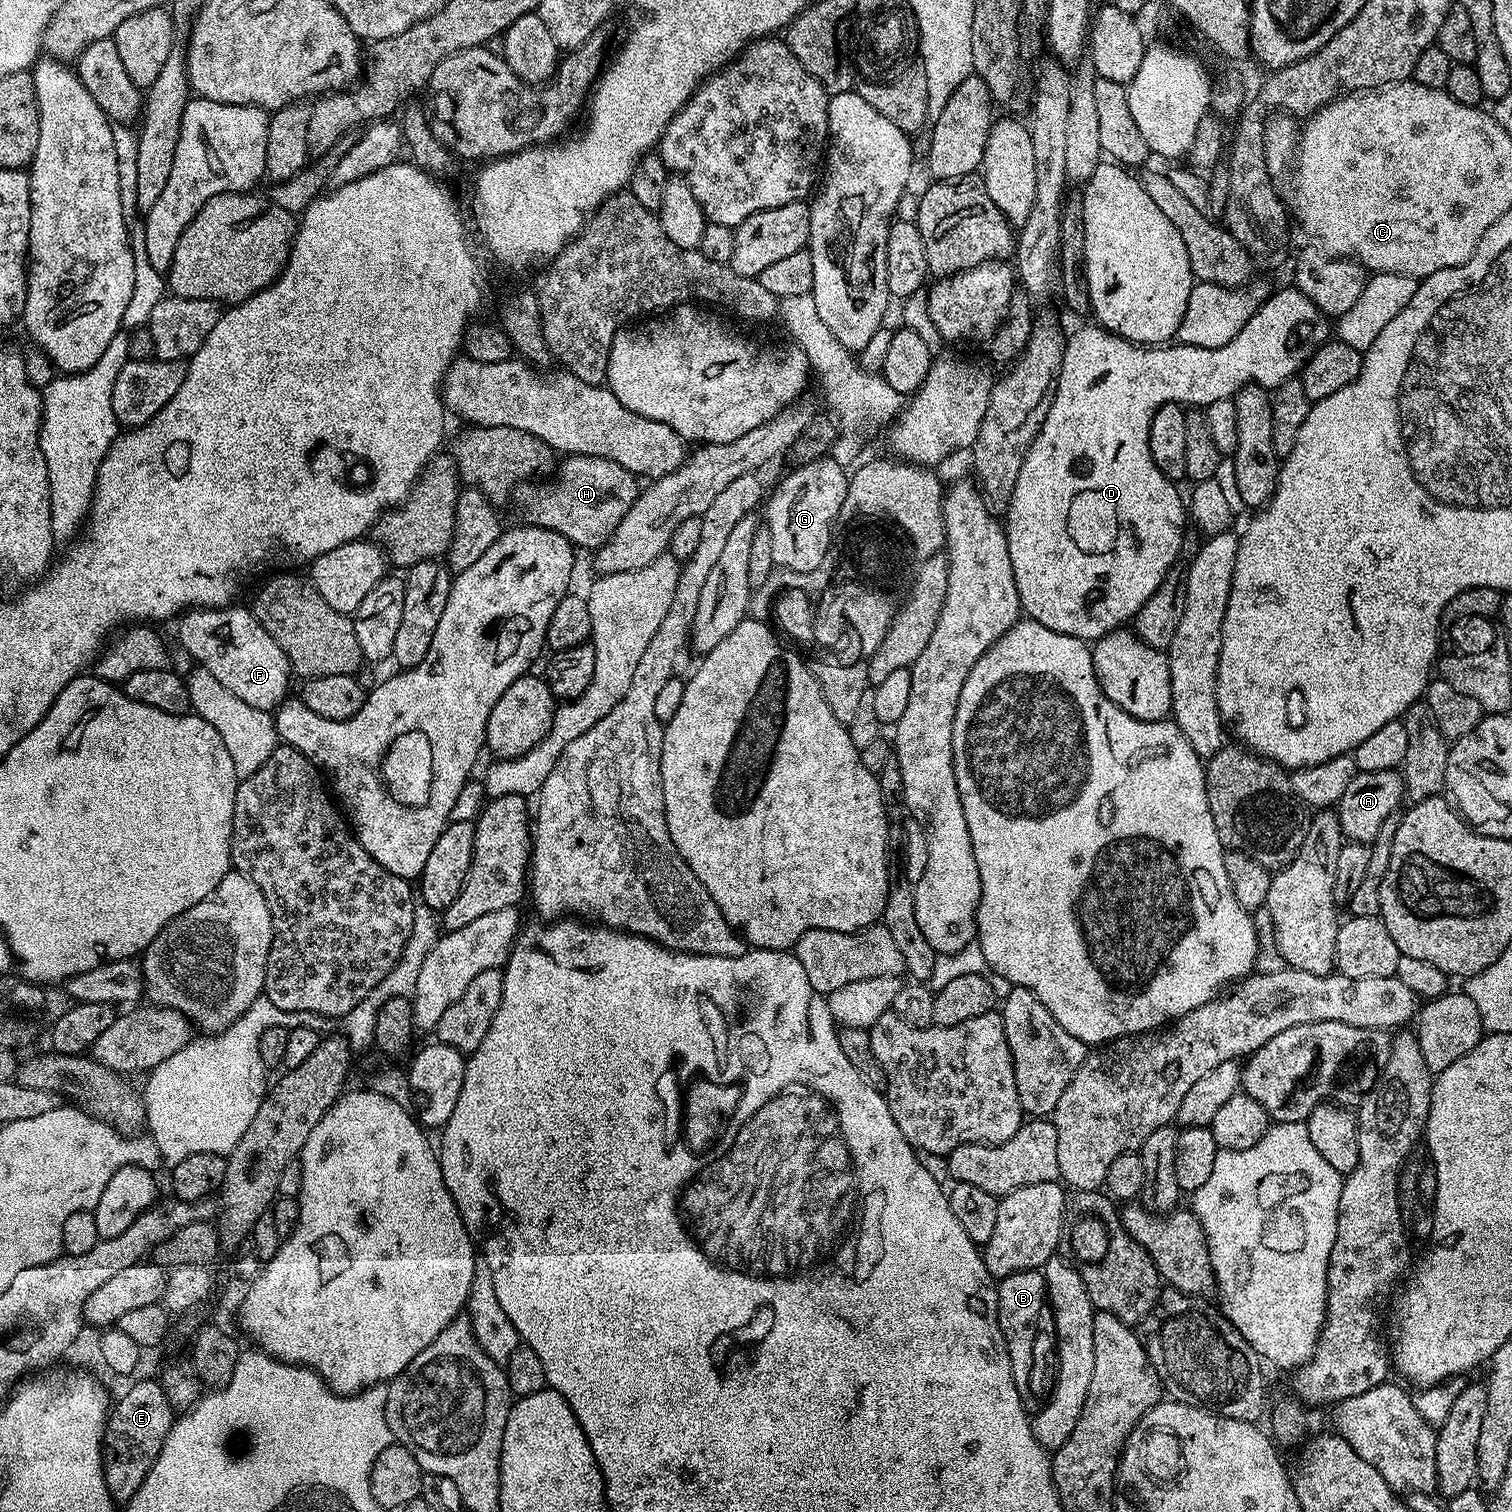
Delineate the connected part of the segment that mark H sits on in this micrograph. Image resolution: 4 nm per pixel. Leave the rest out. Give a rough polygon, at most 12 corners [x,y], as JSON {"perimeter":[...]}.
{"perimeter":[[569,455],[519,485],[529,525],[598,549],[642,491],[610,458]]}

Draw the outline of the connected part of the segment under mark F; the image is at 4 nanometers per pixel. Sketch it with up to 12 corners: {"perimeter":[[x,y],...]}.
{"perimeter":[[247,607],[193,608],[180,644],[224,692],[272,712],[288,659]]}

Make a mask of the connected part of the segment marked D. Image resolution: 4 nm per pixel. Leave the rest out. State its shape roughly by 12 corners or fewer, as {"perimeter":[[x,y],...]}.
{"perimeter":[[1278,287],[1217,349],[1067,337],[1002,527],[1023,615],[1095,642],[1181,559],[1163,404],[1293,379]]}

